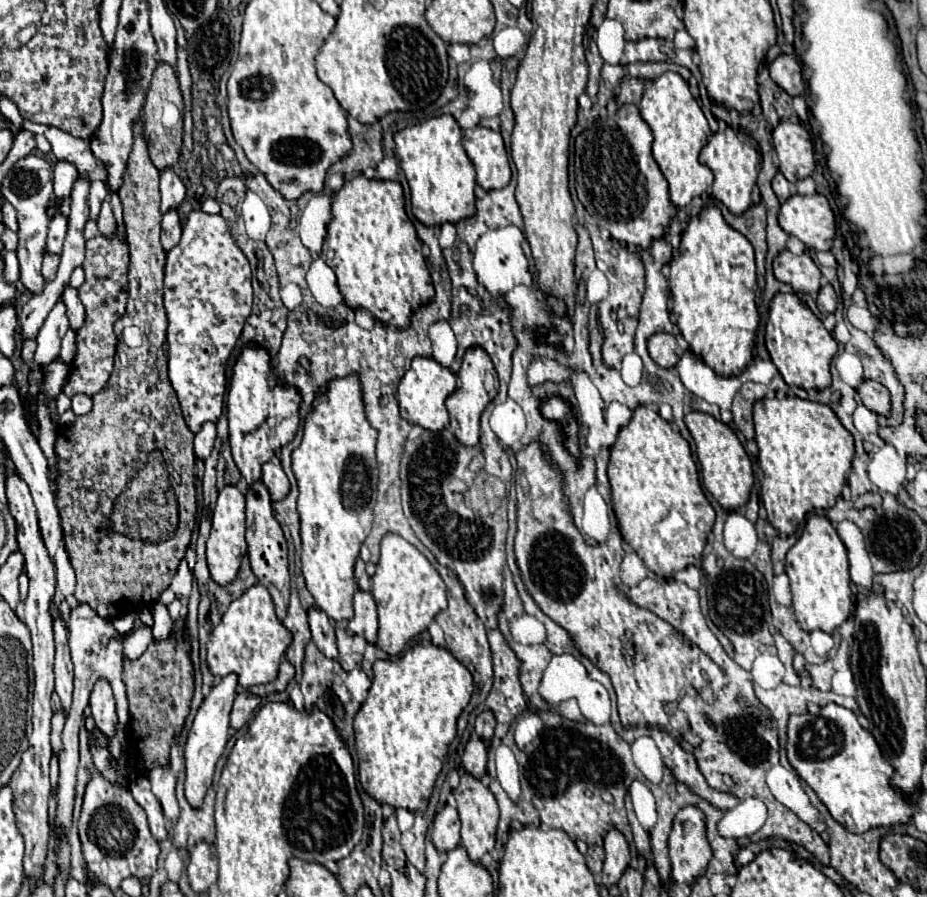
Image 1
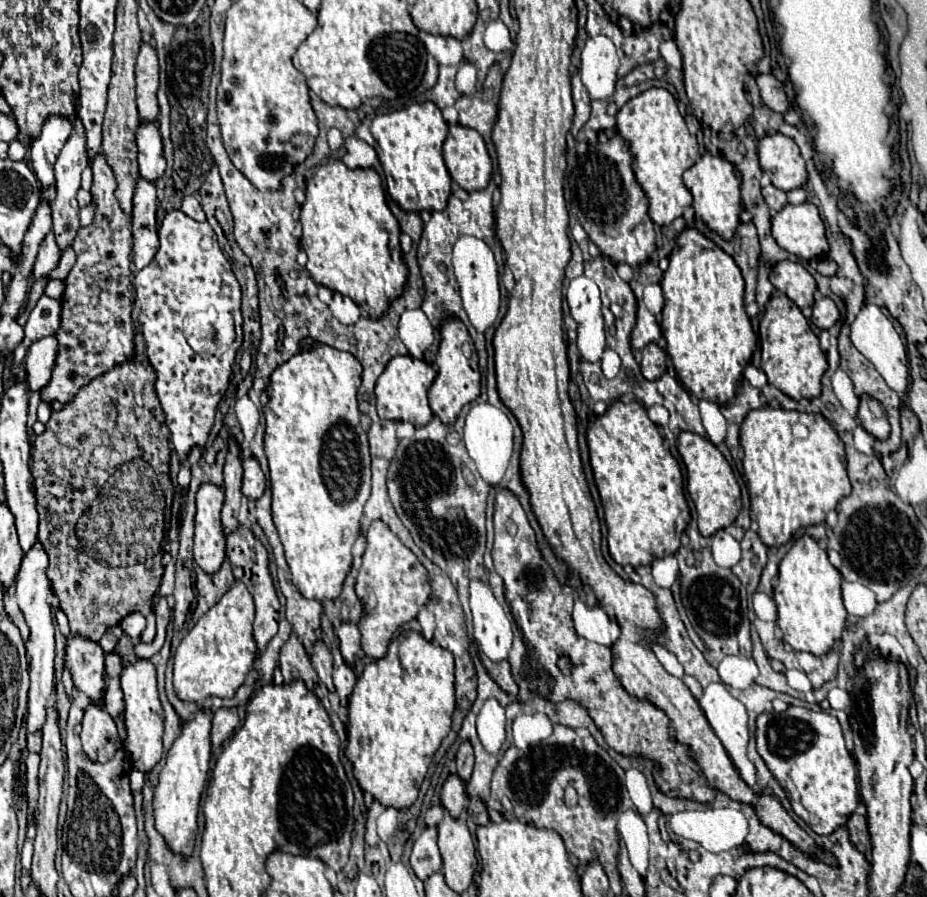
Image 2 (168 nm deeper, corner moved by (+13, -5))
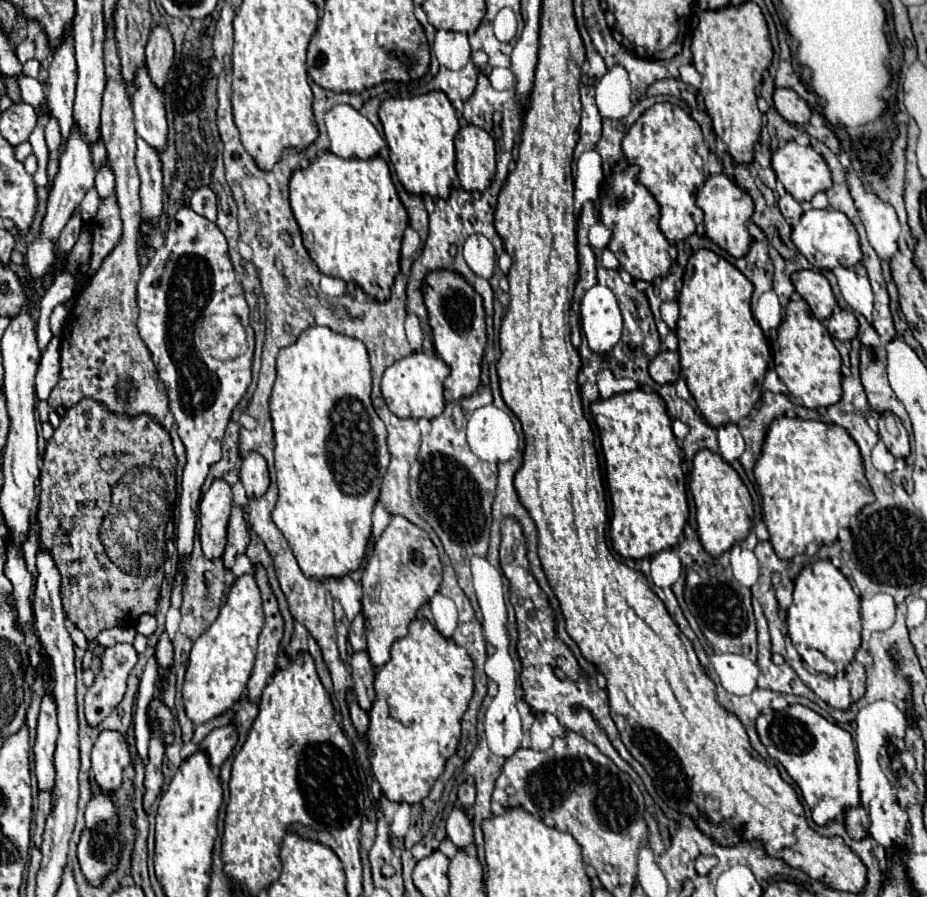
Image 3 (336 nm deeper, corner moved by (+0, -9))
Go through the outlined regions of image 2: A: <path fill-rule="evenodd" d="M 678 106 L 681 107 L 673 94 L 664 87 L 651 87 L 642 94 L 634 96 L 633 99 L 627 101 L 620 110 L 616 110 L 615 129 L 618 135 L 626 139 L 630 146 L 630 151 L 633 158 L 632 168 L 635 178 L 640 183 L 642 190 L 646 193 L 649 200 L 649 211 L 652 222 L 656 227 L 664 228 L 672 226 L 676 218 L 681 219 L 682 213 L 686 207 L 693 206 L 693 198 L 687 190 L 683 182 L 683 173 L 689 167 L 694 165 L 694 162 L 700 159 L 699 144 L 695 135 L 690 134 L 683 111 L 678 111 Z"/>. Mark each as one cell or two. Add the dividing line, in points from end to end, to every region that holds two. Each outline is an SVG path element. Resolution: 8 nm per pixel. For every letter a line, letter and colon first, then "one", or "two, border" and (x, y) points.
A: one

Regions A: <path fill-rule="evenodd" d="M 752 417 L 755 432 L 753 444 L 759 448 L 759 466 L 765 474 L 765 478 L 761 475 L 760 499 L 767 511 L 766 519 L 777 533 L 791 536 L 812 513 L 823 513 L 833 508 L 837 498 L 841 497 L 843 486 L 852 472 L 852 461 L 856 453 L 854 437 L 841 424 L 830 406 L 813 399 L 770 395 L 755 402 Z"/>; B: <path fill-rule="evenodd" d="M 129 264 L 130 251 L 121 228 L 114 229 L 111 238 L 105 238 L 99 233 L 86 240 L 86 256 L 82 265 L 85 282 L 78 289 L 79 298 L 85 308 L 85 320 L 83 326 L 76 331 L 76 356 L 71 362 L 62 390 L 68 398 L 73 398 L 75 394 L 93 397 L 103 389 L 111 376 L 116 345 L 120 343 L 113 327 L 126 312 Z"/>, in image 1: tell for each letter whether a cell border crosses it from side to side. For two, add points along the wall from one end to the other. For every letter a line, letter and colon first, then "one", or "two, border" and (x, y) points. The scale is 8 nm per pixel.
A: one
B: one

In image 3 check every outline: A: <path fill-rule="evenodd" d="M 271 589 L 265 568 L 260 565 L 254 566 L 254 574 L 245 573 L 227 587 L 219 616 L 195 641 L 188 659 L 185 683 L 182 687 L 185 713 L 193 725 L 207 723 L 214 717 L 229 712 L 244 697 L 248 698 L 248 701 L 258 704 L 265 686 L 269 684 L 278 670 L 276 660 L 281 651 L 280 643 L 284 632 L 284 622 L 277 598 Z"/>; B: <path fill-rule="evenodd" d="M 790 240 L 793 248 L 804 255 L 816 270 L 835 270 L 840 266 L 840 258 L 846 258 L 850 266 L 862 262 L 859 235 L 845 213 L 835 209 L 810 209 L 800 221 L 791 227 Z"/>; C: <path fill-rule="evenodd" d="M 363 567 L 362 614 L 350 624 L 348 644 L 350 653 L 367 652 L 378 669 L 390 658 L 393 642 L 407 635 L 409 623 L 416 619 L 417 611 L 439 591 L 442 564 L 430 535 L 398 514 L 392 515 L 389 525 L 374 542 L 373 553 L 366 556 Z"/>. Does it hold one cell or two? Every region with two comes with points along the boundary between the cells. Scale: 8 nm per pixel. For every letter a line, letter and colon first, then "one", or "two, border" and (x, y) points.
A: two, border (254, 574), (260, 592), (264, 622), (257, 638), (255, 660), (246, 683), (245, 696)
B: one
C: two, border (362, 613), (364, 632), (366, 651)

